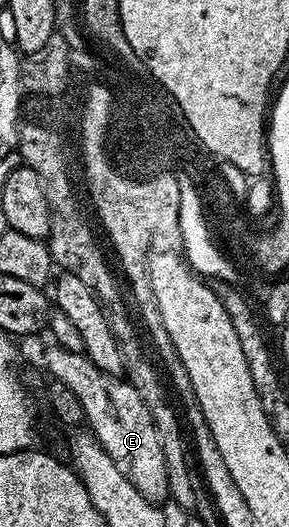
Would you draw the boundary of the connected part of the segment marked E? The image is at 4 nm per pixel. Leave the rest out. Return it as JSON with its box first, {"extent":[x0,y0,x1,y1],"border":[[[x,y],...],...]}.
{"extent":[21,338,171,502],"border":[[[27,338],[22,341],[21,348],[35,364],[40,364],[51,380],[60,380],[77,394],[77,399],[85,410],[85,421],[90,435],[99,441],[99,445],[113,458],[117,470],[141,490],[146,500],[163,502],[168,499],[171,487],[165,466],[165,450],[155,425],[149,406],[145,406],[145,398],[137,394],[137,390],[126,378],[101,370],[83,352],[65,350],[60,344],[47,342],[44,346],[39,338]]]}

